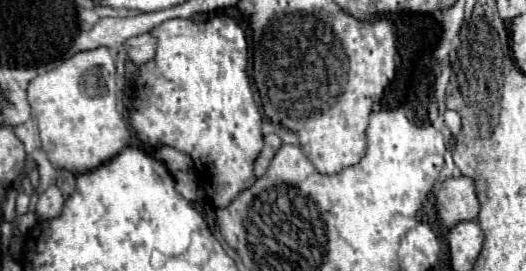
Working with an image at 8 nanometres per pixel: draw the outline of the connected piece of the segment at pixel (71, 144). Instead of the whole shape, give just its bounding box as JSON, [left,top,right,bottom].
[27,49,131,175]

